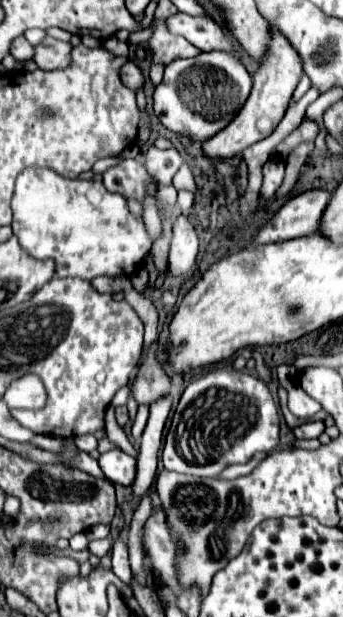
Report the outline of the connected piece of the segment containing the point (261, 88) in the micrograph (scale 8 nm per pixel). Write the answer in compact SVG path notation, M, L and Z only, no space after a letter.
M273 32L273 42L269 46L269 54L253 76L253 90L251 90L249 100L239 110L239 114L229 122L229 126L225 126L219 134L215 134L213 138L209 138L201 144L203 154L209 158L233 158L233 156L241 154L245 148L253 146L255 142L267 138L281 122L281 118L289 106L289 100L293 96L293 90L299 82L299 74L303 74L299 56L295 54L291 44L279 32Z

